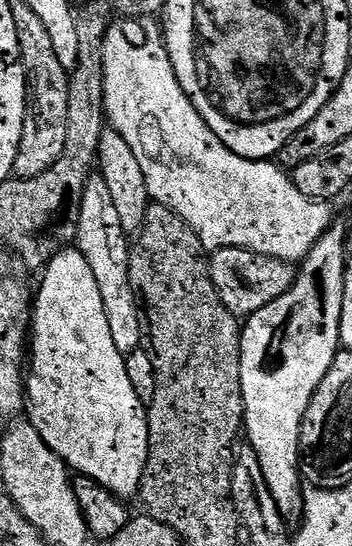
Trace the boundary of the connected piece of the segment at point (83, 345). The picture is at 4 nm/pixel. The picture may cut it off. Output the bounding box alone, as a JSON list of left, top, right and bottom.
[26,248,148,500]

